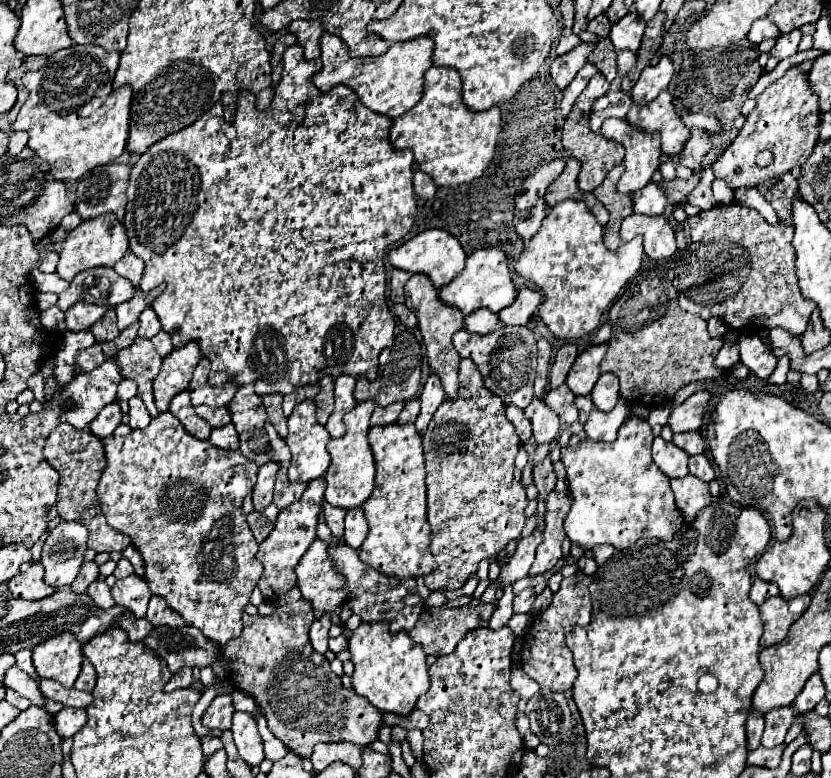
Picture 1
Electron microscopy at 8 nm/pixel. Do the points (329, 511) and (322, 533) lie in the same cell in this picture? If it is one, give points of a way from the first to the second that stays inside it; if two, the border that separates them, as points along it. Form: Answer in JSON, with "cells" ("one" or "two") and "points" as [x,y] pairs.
{"cells":"two","points":[[323,510],[326,519],[326,524],[328,525],[328,528],[330,528],[332,536],[334,536],[334,538],[337,539],[343,538]]}

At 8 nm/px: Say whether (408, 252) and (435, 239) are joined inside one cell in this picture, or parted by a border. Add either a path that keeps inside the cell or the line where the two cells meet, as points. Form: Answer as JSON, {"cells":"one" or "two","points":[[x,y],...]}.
{"cells":"one","points":[[420,240]]}

